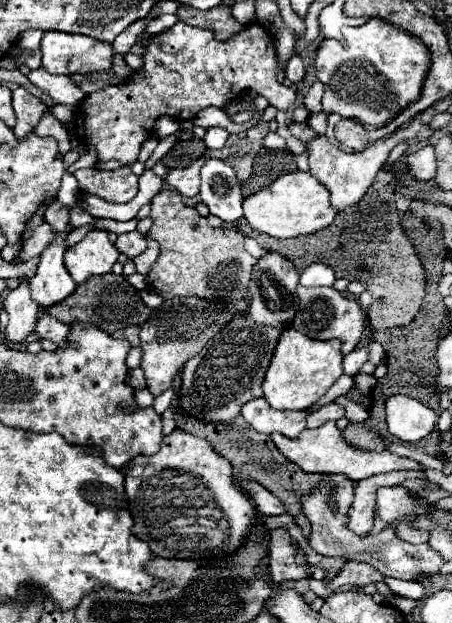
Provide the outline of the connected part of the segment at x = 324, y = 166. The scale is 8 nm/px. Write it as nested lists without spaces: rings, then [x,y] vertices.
[[[413,118],[409,124],[405,124],[405,128],[399,128],[395,134],[391,136],[385,136],[383,140],[377,140],[375,144],[367,146],[365,150],[361,152],[343,152],[339,150],[337,146],[331,146],[327,142],[327,138],[313,138],[307,142],[307,152],[309,152],[309,166],[311,166],[311,174],[323,184],[327,186],[329,194],[331,194],[331,206],[335,210],[343,210],[351,204],[357,204],[363,194],[371,188],[377,172],[383,168],[389,152],[393,150],[393,146],[401,140],[407,140],[407,142],[425,142],[431,138],[431,130],[429,126],[425,126],[421,120]]]

